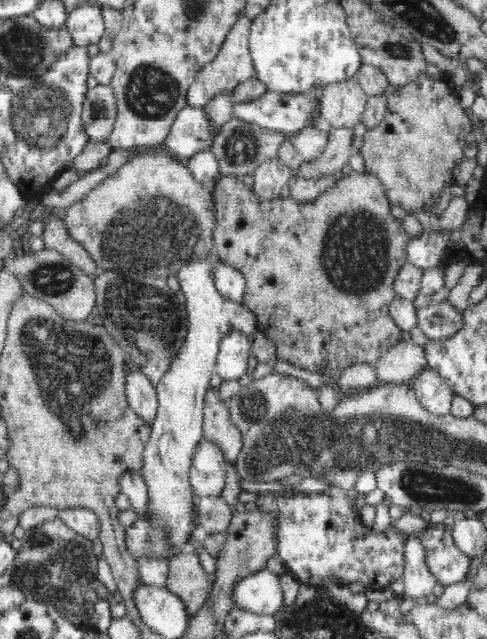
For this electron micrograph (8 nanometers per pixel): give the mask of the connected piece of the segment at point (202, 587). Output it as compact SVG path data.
M199 551L176 555L167 563L167 576L167 590L184 601L192 617L198 616L207 606L211 594Z

